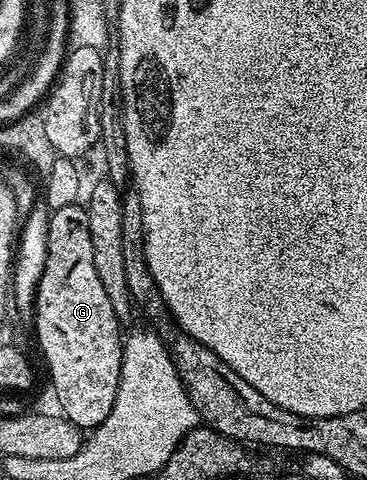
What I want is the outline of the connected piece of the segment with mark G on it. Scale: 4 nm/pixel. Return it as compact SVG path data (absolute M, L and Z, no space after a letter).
M81 203L53 209L48 226L47 261L39 280L36 311L32 326L38 331L38 344L50 371L50 384L58 399L61 415L71 424L83 430L100 427L104 418L112 414L112 402L116 402L116 390L120 386L120 366L124 332L118 329L120 318L104 290L104 282L96 275L92 259L92 234L88 234L88 214Z

